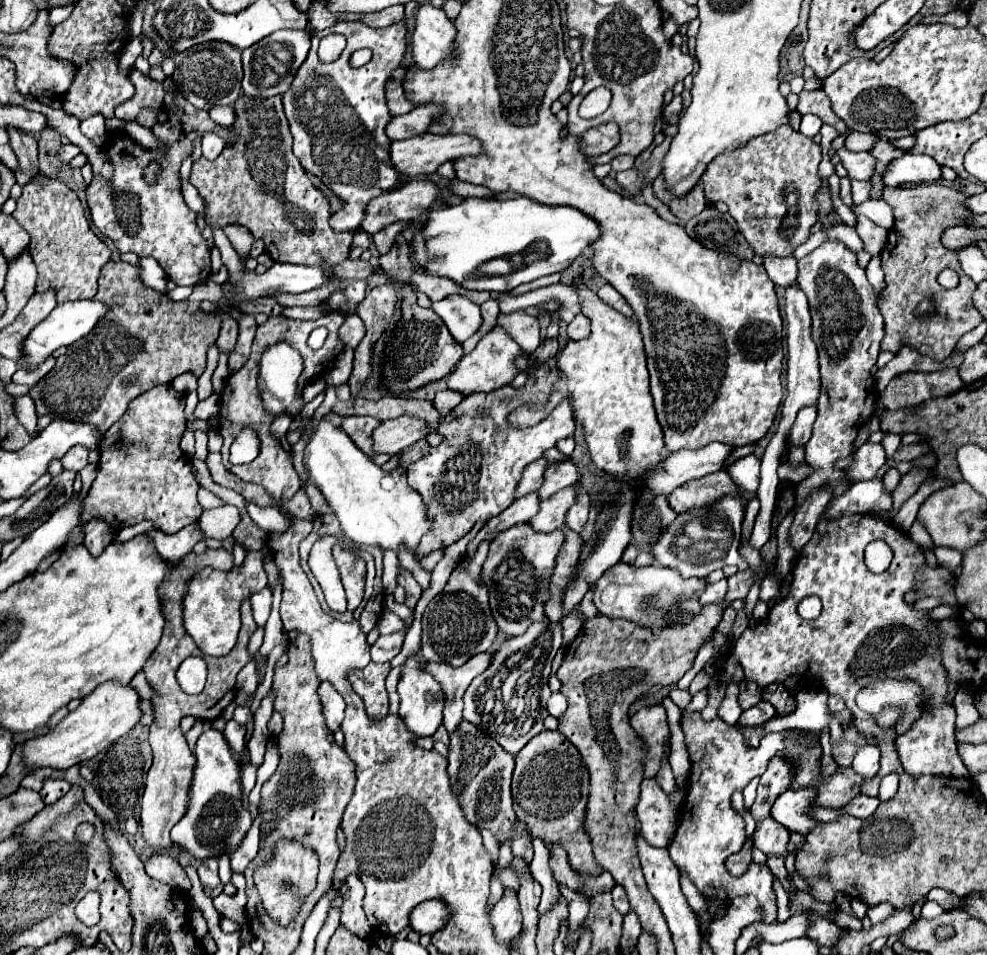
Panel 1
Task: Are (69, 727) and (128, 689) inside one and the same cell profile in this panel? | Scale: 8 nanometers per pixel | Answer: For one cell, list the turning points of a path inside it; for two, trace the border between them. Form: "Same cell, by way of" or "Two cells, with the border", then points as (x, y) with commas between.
Same cell, by way of (103, 723)

